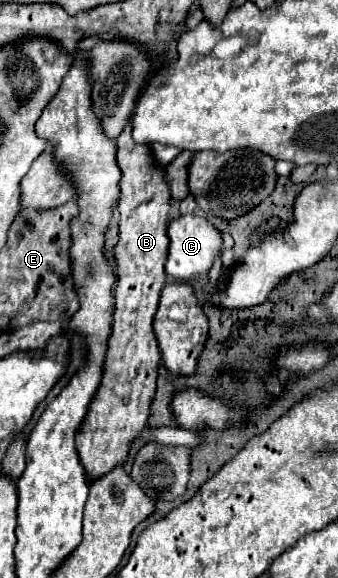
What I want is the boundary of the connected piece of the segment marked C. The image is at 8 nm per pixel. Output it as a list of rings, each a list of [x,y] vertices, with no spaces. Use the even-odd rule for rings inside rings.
[[[193,213],[179,215],[177,219],[169,221],[167,225],[167,237],[169,237],[169,255],[165,263],[167,275],[175,279],[189,279],[199,273],[207,273],[213,265],[213,259],[221,253],[221,235],[219,231],[205,219]]]

